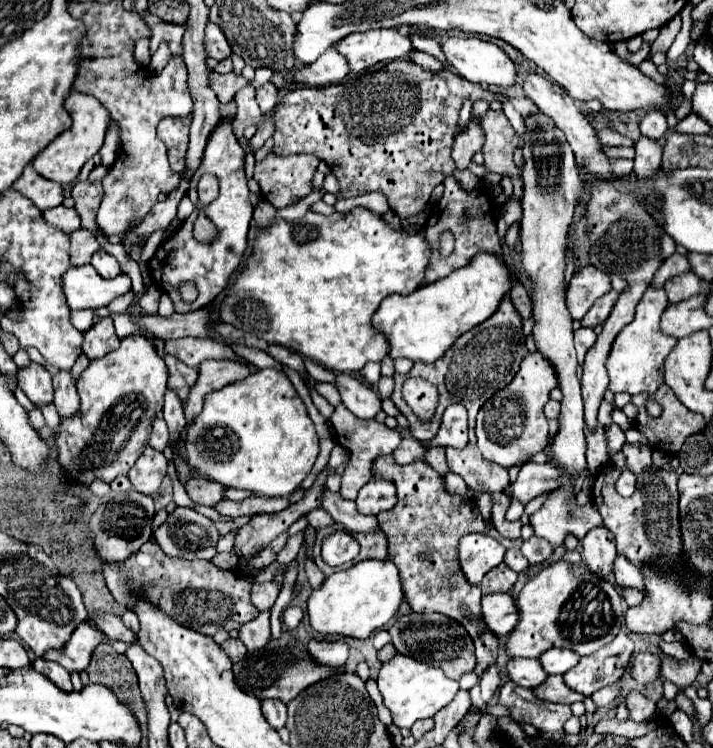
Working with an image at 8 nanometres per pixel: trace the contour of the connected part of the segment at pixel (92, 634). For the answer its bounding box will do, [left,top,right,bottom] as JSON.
[47,623,127,673]

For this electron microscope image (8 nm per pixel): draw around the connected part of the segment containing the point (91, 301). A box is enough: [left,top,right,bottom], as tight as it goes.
[63,265,131,309]

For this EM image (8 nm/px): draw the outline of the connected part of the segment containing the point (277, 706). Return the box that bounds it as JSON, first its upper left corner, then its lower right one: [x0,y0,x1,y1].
[261,699,287,729]

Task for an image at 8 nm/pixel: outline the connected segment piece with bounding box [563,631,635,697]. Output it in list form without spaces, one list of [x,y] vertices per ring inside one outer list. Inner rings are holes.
[[[621,631],[607,647],[601,647],[599,651],[581,657],[577,667],[567,671],[563,679],[571,689],[589,697],[601,687],[621,679],[631,661],[633,649],[633,639],[627,631]]]

